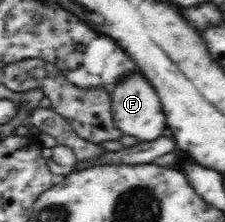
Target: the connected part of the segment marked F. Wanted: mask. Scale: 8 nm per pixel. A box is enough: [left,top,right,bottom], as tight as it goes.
[110,71,166,142]

